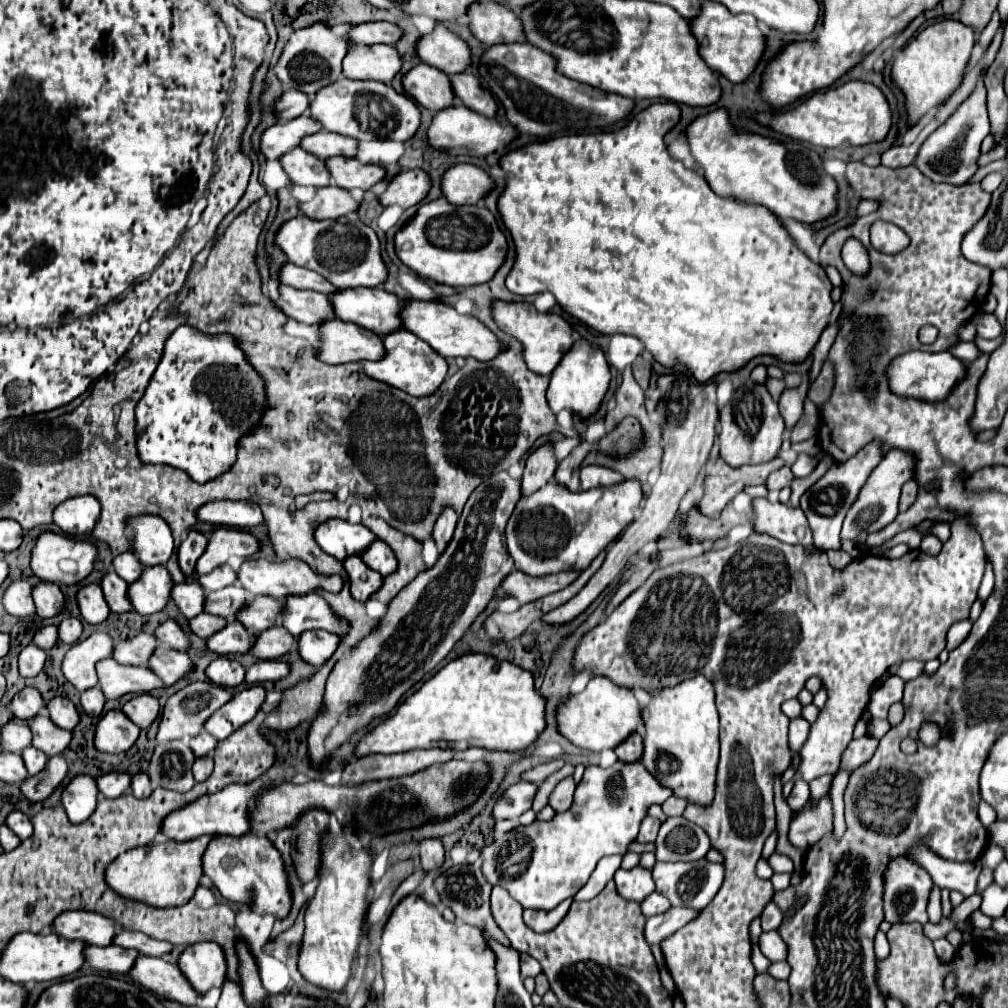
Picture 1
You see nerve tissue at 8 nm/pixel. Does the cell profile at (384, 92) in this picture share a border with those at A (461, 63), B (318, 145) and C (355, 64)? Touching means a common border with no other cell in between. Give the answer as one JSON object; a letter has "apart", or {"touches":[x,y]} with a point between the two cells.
{"A":"apart","B":{"touches":[341,134]},"C":{"touches":[367,79]}}

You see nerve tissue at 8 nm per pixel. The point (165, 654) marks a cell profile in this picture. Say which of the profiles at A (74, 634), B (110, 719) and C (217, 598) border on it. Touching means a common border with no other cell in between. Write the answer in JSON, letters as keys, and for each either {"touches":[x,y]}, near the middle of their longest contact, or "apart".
{"A":"apart","B":"apart","C":"apart"}

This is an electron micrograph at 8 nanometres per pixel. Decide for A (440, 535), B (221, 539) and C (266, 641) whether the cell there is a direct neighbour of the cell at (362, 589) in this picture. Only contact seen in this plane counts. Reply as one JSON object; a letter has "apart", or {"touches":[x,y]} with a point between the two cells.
{"A":"apart","B":"apart","C":"apart"}

